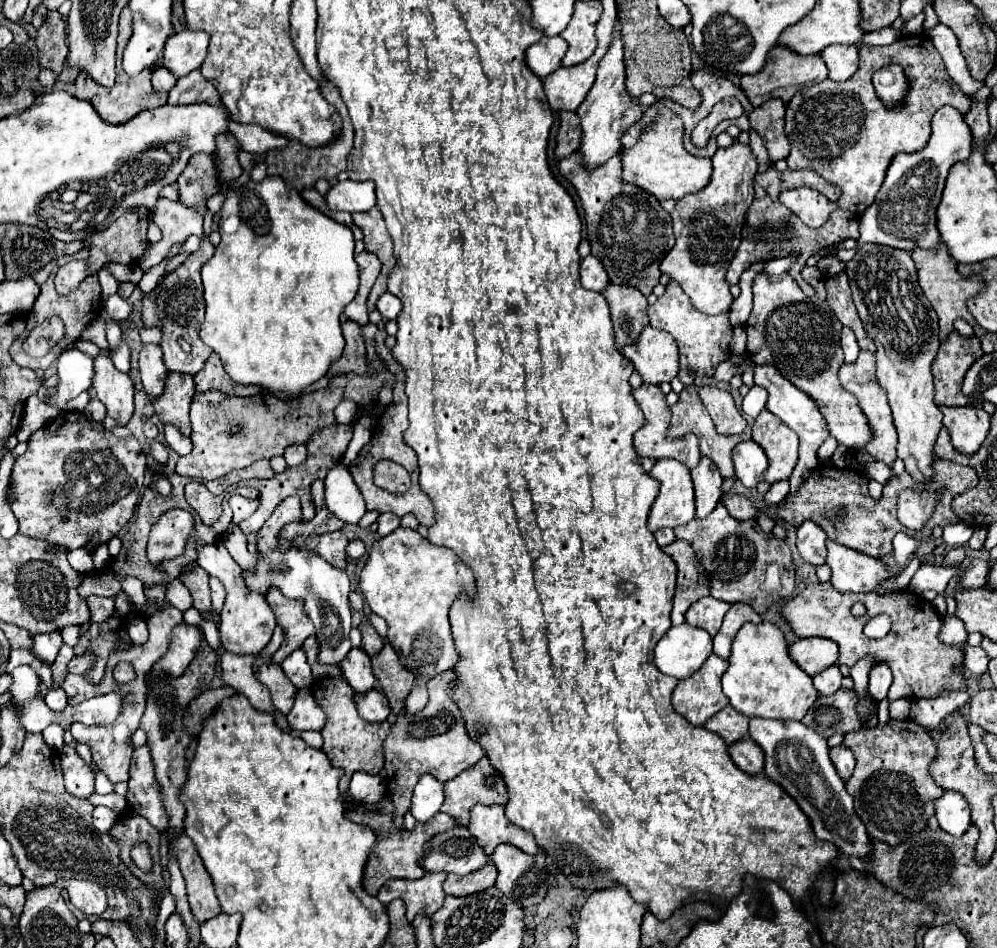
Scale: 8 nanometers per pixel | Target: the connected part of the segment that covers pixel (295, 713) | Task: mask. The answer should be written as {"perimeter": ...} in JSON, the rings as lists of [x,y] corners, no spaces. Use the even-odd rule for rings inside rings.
{"perimeter":[[[308,688],[298,690],[294,708],[290,710],[290,728],[296,732],[304,732],[304,730],[320,730],[322,724],[326,722],[326,714],[322,712],[322,708],[318,708],[318,702],[314,700],[312,692]]]}

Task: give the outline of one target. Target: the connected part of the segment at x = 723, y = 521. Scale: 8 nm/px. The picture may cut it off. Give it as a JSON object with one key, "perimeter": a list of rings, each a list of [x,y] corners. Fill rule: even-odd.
{"perimeter":[[[720,502],[712,514],[708,514],[706,518],[694,518],[692,522],[678,526],[676,530],[676,538],[690,542],[690,546],[694,548],[698,560],[704,564],[704,568],[710,574],[710,596],[724,600],[724,602],[744,602],[750,604],[758,614],[764,614],[770,604],[764,602],[760,598],[760,584],[764,582],[764,572],[766,566],[770,562],[776,562],[780,566],[780,578],[782,578],[782,590],[780,596],[782,598],[790,598],[794,588],[796,588],[796,568],[790,556],[790,548],[784,540],[778,540],[772,532],[764,532],[756,520],[748,520],[748,522],[740,522],[734,520],[726,506]]]}

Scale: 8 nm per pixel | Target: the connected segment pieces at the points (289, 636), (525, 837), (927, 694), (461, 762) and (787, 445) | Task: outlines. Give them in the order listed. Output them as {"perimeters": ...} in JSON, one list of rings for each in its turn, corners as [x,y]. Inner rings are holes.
{"perimeters":[[[[270,586],[266,600],[276,616],[276,624],[284,630],[284,642],[278,648],[278,652],[272,656],[276,664],[280,664],[288,654],[292,654],[296,648],[302,646],[302,642],[314,634],[314,624],[304,614],[302,602],[286,598],[278,588]]],[[[478,804],[470,812],[470,826],[468,830],[478,840],[478,844],[484,848],[484,852],[490,856],[498,844],[512,844],[526,854],[540,854],[542,848],[538,848],[534,834],[526,832],[518,826],[514,826],[510,820],[506,820],[504,806],[484,806]]],[[[820,582],[814,586],[804,588],[796,598],[786,602],[784,618],[790,622],[792,630],[800,638],[820,636],[830,638],[840,646],[840,664],[854,666],[862,658],[874,658],[874,664],[888,664],[894,682],[888,692],[888,702],[898,698],[906,700],[920,700],[920,698],[934,698],[942,692],[950,690],[966,690],[966,676],[960,670],[964,664],[964,652],[960,646],[944,644],[938,634],[942,630],[942,616],[936,608],[920,598],[920,594],[910,590],[890,592],[890,594],[876,594],[876,592],[838,592],[830,582]],[[862,600],[868,606],[866,616],[852,616],[850,608],[854,602]],[[886,614],[892,620],[892,630],[882,640],[870,640],[864,636],[862,628],[872,616]]],[[[442,672],[428,680],[428,704],[424,710],[414,716],[398,716],[398,722],[392,726],[390,736],[384,740],[384,756],[386,756],[386,786],[388,794],[396,804],[394,824],[396,828],[404,828],[402,816],[410,806],[410,794],[422,774],[434,774],[440,782],[448,782],[458,776],[466,768],[472,768],[480,758],[486,756],[486,750],[468,734],[466,722],[462,720],[462,712],[458,712],[452,692],[458,684],[454,672]]],[[[762,410],[752,428],[752,440],[762,446],[768,456],[768,470],[764,480],[774,484],[778,480],[788,480],[798,462],[798,436],[790,430],[778,416]]]]}

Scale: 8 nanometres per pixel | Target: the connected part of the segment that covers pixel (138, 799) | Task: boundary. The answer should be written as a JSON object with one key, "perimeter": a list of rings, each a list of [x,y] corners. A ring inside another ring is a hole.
{"perimeter":[[[148,744],[134,750],[126,798],[130,808],[140,816],[144,816],[156,830],[160,832],[166,830],[168,816],[164,810],[160,784],[154,776],[154,764],[152,764]]]}

